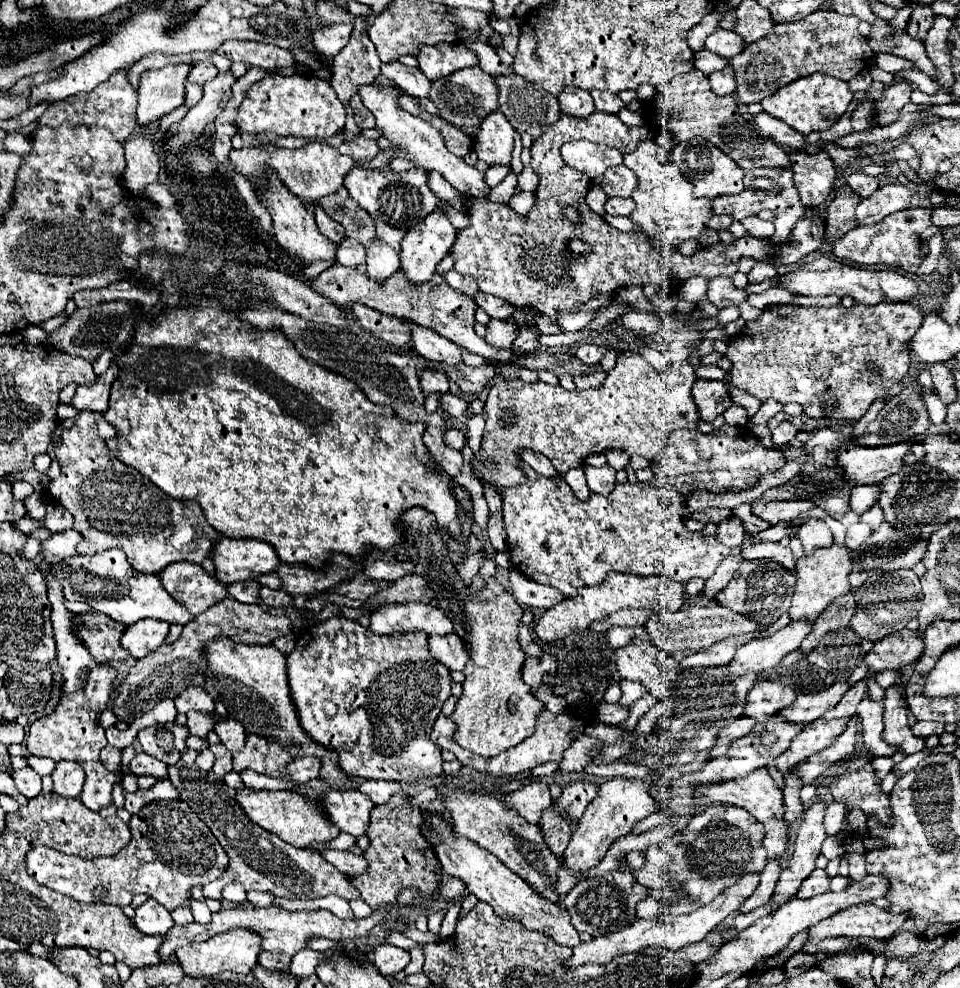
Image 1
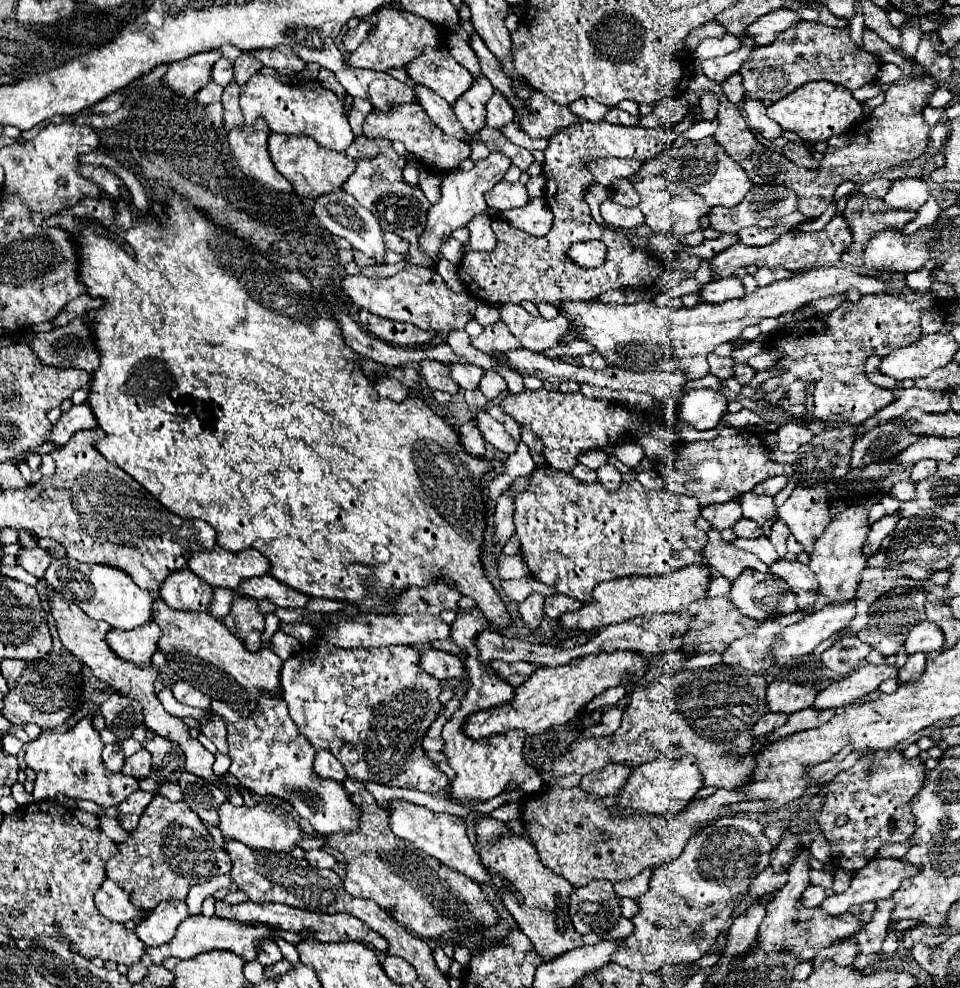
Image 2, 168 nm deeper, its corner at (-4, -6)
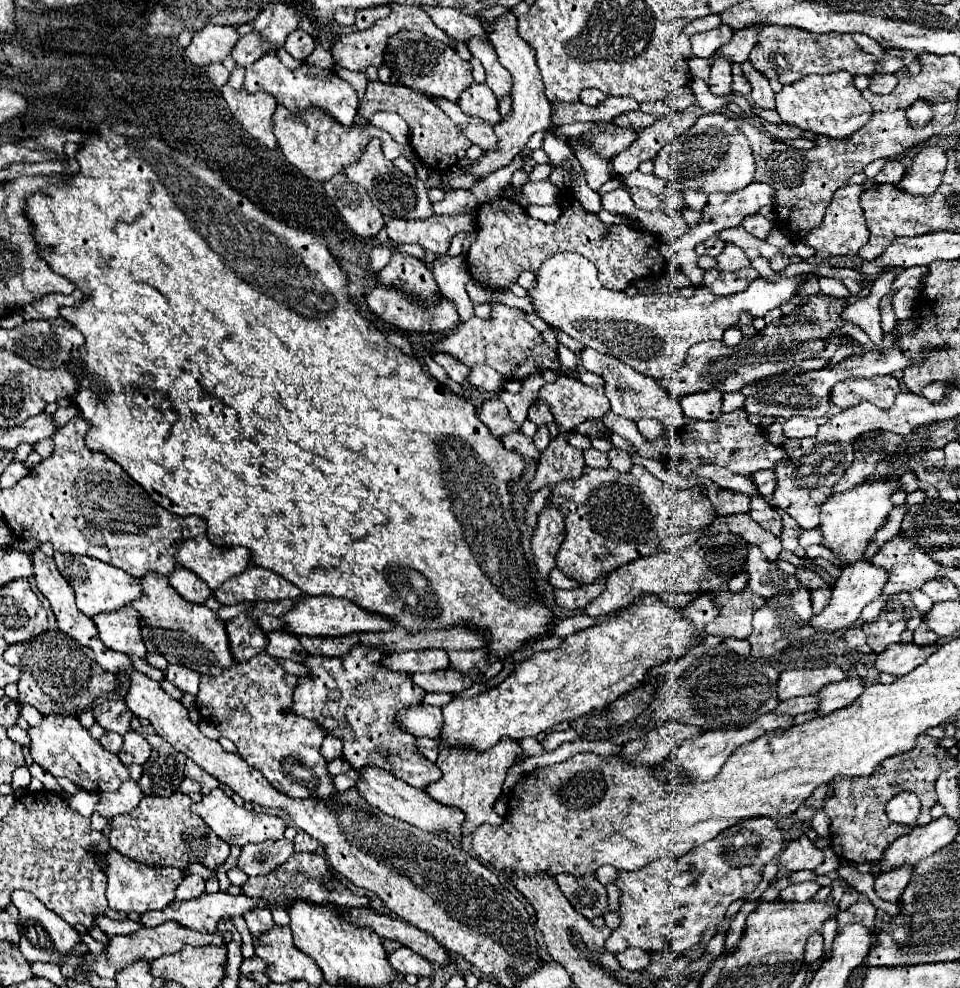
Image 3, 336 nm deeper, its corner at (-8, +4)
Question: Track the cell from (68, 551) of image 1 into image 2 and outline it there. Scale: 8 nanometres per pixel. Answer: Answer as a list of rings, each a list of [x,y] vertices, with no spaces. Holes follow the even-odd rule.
[[[36,546],[36,548],[22,548],[22,550],[18,552],[18,556],[16,556],[16,562],[18,562],[18,566],[22,566],[28,574],[32,574],[32,576],[36,576],[36,578],[42,578],[44,572],[46,572],[46,568],[50,566],[52,558],[48,556],[46,550],[42,550],[42,548]]]

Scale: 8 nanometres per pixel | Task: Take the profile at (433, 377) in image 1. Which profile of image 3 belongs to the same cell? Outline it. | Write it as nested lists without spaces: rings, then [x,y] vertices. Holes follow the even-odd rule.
[[[434,354],[432,358],[434,358],[434,362],[438,362],[446,370],[450,380],[454,380],[454,382],[464,382],[466,380],[470,368],[464,366],[462,362],[458,362],[456,358],[452,358],[450,354]]]

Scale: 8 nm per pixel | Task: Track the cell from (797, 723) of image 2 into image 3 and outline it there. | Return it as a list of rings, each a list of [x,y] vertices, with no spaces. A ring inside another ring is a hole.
[[[848,678],[848,680],[824,686],[816,694],[820,700],[818,708],[814,710],[816,716],[826,716],[834,710],[840,710],[840,708],[852,704],[862,694],[862,686],[864,686],[864,682],[860,678]]]

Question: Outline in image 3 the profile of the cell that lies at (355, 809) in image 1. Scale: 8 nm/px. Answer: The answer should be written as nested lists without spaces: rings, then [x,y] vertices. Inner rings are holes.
[[[260,652],[252,660],[234,664],[220,676],[202,676],[196,706],[202,718],[210,720],[222,736],[238,746],[248,766],[260,770],[280,792],[292,798],[326,800],[336,792],[334,780],[320,756],[324,730],[292,710],[292,692],[298,678],[282,670],[276,660]]]

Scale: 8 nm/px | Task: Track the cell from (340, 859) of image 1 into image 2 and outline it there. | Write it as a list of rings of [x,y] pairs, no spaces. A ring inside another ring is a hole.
[[[318,848],[304,852],[304,858],[316,868],[336,868],[338,866],[338,860],[334,856],[330,856],[328,852],[318,850]]]

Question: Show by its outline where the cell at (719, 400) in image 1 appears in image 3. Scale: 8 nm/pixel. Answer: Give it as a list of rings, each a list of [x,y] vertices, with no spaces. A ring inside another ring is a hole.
[[[718,390],[696,392],[680,400],[682,410],[688,418],[694,420],[716,420],[722,414],[722,394]]]

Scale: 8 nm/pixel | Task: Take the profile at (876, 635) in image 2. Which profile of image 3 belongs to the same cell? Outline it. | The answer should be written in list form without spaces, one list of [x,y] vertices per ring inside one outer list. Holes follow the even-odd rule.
[[[906,618],[902,620],[876,620],[876,622],[864,622],[862,624],[864,634],[868,636],[868,646],[880,654],[884,652],[890,644],[900,642],[900,634],[906,630]]]

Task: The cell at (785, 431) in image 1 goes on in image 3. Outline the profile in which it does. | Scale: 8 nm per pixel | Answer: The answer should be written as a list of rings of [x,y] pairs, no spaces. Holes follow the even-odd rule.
[[[790,418],[784,424],[784,436],[786,438],[808,438],[808,436],[816,436],[818,432],[818,424],[812,418]]]

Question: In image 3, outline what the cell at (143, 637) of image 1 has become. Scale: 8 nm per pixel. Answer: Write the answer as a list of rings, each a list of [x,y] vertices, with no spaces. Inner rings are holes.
[[[132,606],[114,612],[96,614],[92,620],[98,626],[100,640],[108,648],[128,656],[146,658],[146,646],[140,636],[140,628],[142,628],[140,612],[136,612]]]

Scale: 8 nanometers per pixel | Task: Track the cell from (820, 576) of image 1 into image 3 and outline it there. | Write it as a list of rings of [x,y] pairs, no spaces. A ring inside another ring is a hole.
[[[896,480],[892,482],[872,482],[872,484],[860,484],[852,490],[846,490],[842,494],[830,496],[822,504],[820,514],[820,532],[822,532],[822,546],[830,548],[834,556],[844,564],[854,564],[864,558],[866,546],[870,538],[880,530],[880,526],[886,522],[886,516],[892,510],[890,494],[896,492],[900,486]]]

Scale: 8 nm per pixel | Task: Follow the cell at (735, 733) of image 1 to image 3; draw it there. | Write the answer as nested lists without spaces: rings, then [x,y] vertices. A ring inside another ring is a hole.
[[[806,696],[806,698],[792,698],[792,700],[784,700],[776,706],[776,710],[772,712],[788,712],[790,716],[796,716],[796,714],[804,714],[804,712],[810,712],[812,708],[818,706],[818,698],[816,696]]]

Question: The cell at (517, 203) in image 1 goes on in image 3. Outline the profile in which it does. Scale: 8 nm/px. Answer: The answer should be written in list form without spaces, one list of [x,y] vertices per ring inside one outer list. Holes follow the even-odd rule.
[[[552,204],[552,206],[528,206],[526,212],[532,216],[532,218],[538,218],[542,222],[556,222],[560,218],[560,206],[558,204]]]

